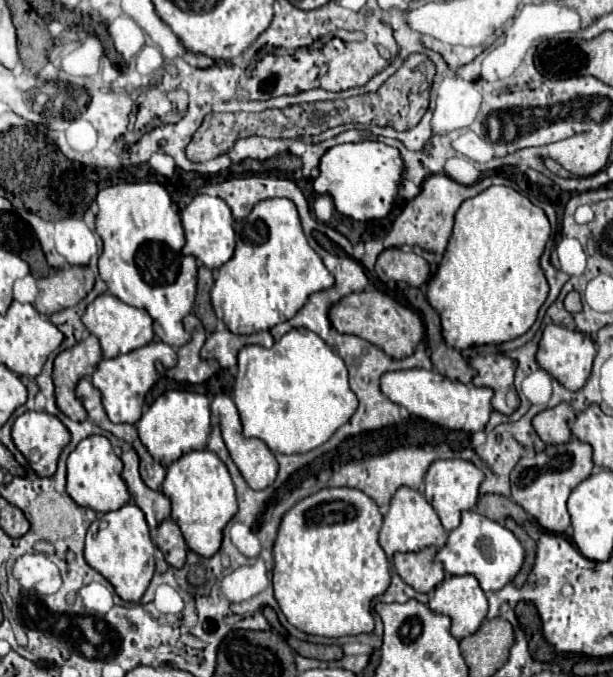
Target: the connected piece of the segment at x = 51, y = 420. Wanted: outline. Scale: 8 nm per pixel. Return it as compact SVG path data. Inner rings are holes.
M24 412L12 424L12 440L14 440L16 448L28 460L30 470L40 478L50 478L56 470L58 456L60 456L62 448L70 442L70 432L56 416L52 416L48 412Z

